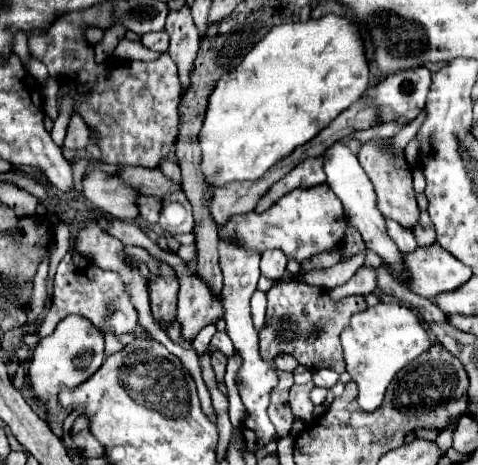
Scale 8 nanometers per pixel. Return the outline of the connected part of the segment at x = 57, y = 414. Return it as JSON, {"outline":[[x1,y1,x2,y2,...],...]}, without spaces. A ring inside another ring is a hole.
{"outline":[[66,316,54,332,38,342,34,348,32,364,30,364,30,380,34,388,34,396,38,396,44,404,48,404,50,412,50,428,56,436,62,436,62,420,68,416,68,412,58,406,56,394,60,386,76,388,84,380,88,380,104,362,104,336,102,332,82,316]]}

